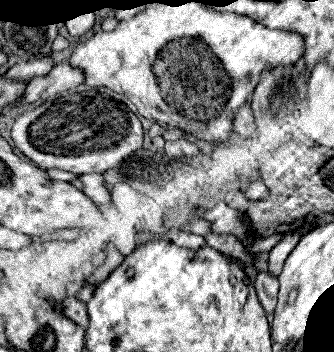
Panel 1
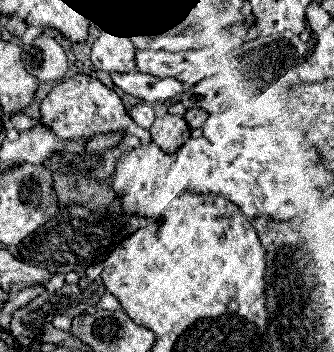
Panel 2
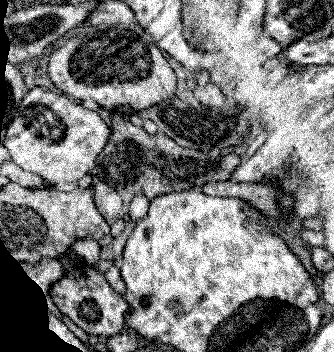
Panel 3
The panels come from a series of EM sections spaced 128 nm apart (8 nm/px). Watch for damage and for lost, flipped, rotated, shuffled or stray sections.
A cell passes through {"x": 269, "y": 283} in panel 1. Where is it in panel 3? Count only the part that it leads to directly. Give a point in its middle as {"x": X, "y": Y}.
{"x": 324, "y": 262}

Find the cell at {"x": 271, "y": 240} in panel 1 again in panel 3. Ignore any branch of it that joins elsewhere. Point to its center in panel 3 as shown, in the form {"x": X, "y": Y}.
{"x": 307, "y": 199}

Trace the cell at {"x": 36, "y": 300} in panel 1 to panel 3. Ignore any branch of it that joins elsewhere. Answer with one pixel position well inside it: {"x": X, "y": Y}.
{"x": 86, "y": 298}

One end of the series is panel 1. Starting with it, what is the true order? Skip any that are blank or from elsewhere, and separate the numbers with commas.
1, 3, 2

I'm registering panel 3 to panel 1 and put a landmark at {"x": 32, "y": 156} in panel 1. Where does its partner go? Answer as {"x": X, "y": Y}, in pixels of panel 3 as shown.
{"x": 75, "y": 90}

